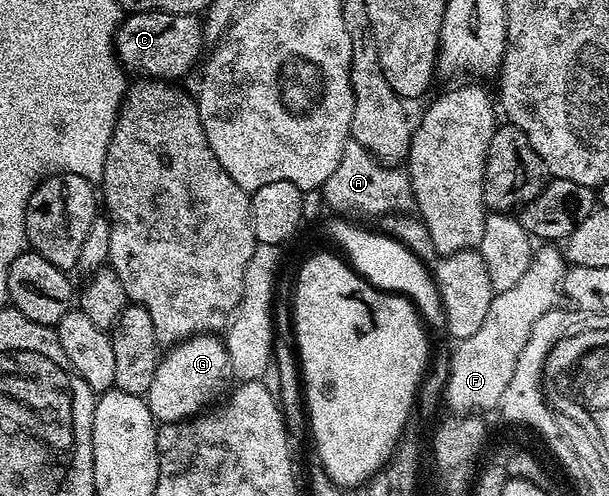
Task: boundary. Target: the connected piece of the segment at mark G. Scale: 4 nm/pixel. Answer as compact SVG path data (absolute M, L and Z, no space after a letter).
M196 335L171 347L155 370L146 395L153 418L159 423L183 421L217 401L231 373L228 350L215 335Z

